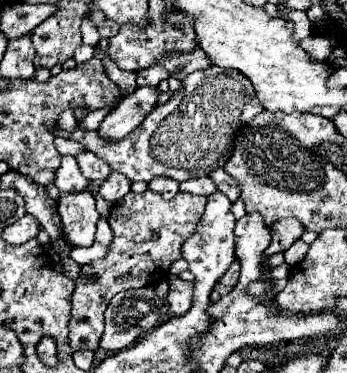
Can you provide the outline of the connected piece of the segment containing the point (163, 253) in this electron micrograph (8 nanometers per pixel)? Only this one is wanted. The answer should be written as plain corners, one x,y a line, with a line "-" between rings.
156,191
144,193
126,193
118,203
112,205
108,223
114,231
114,241
110,253
104,259
92,261
82,267
82,275
76,279
72,293
72,317
68,323
70,329
70,347
78,349
98,349
102,331
104,331
104,311
110,299
126,289
154,285
160,279
168,277
168,267
172,261
182,257
182,243
196,231
196,225
204,213
206,197
178,193
174,199
166,201

